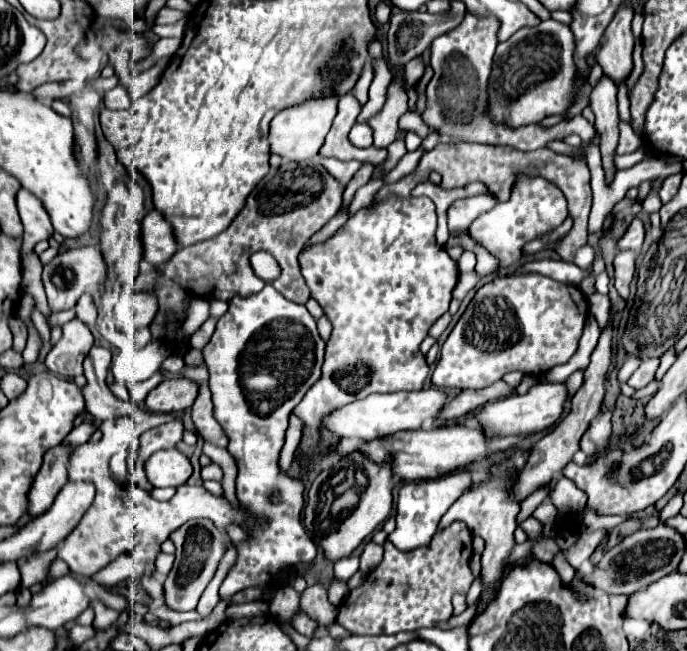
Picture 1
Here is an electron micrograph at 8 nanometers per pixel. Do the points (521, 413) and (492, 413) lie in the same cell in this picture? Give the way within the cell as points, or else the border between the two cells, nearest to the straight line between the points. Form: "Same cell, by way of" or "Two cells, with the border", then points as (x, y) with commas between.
Same cell, by way of (507, 413)

